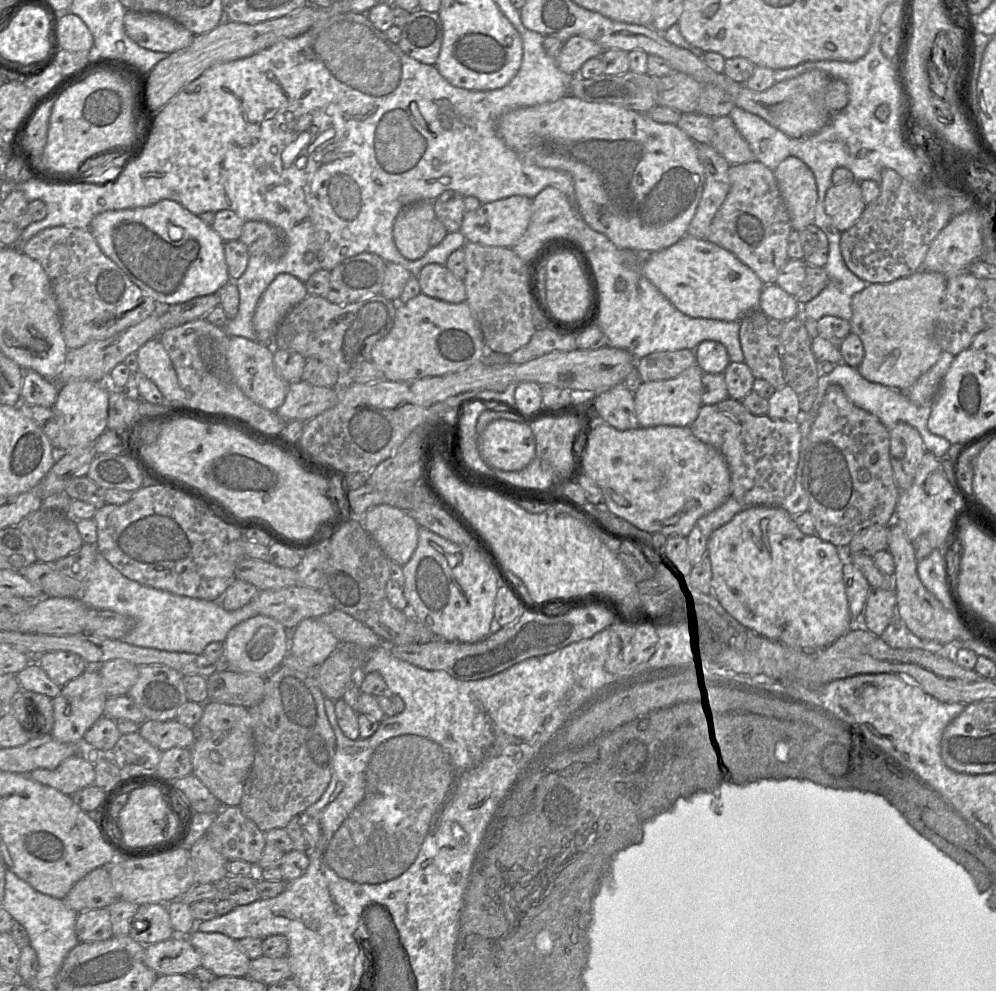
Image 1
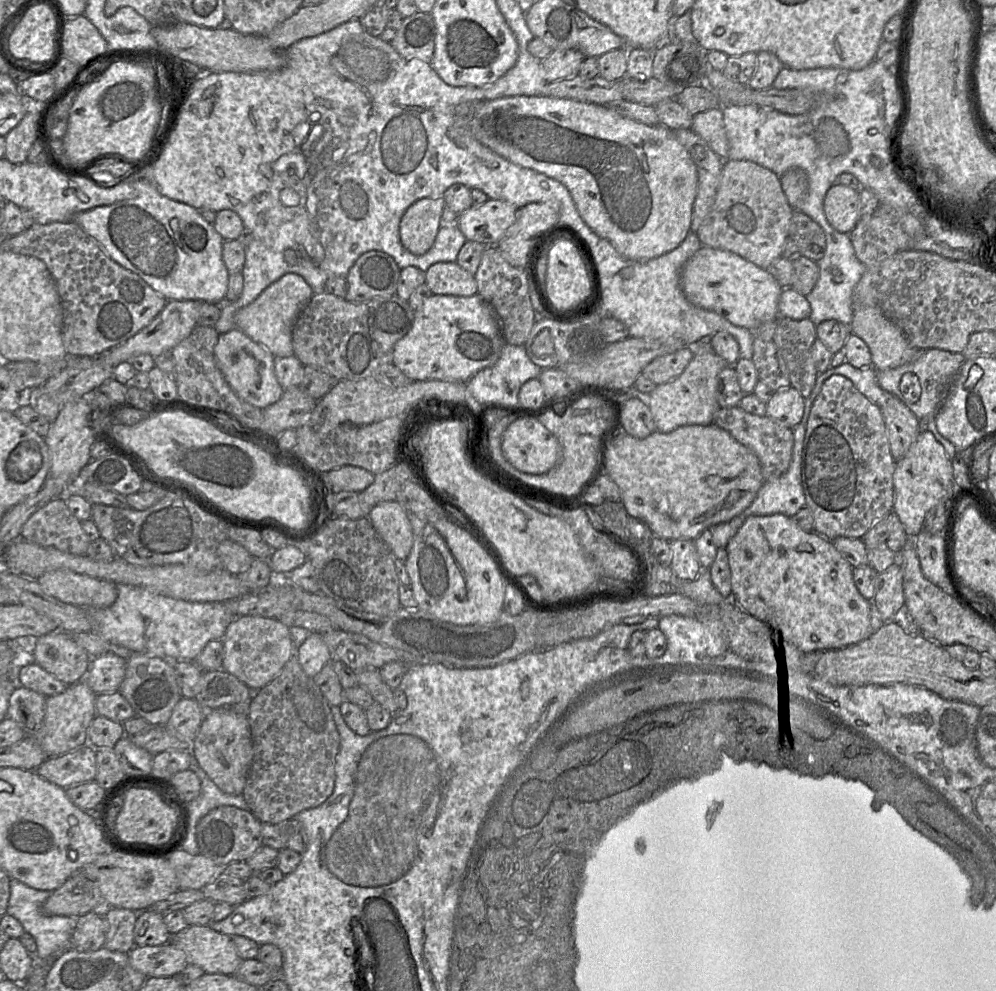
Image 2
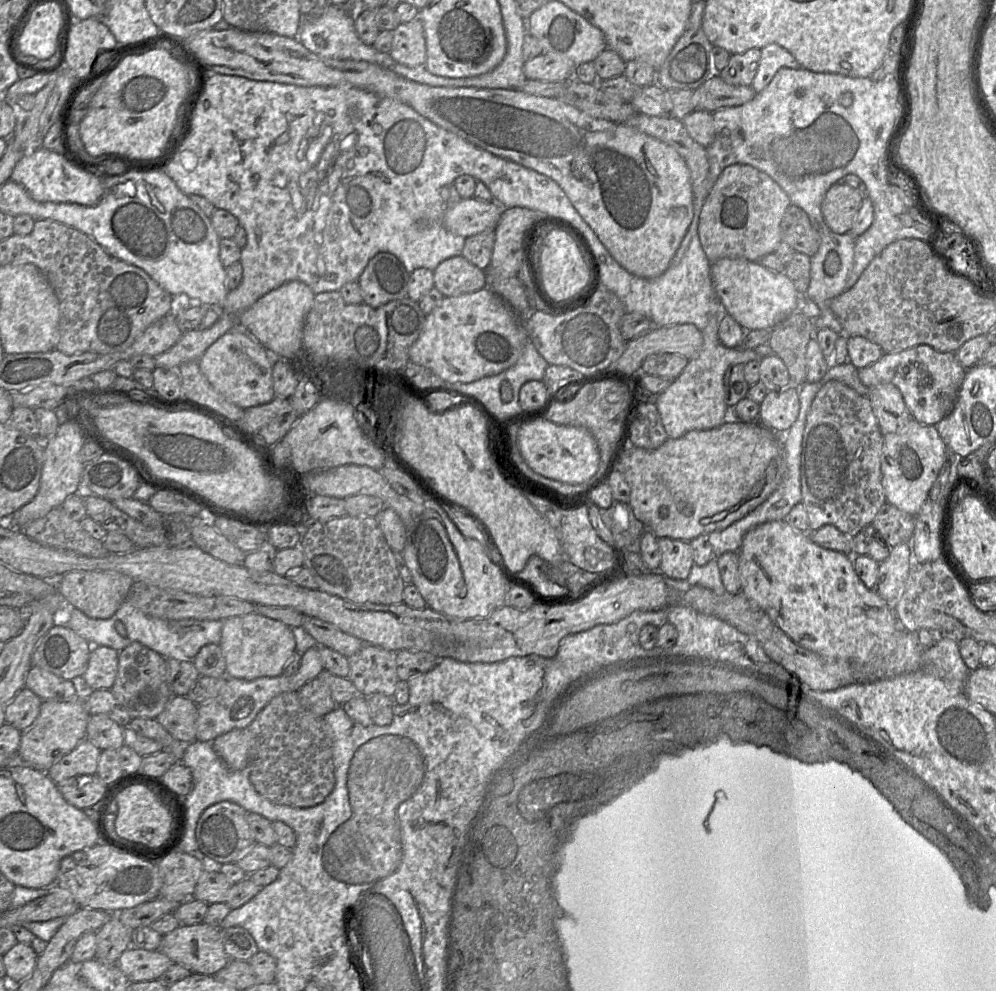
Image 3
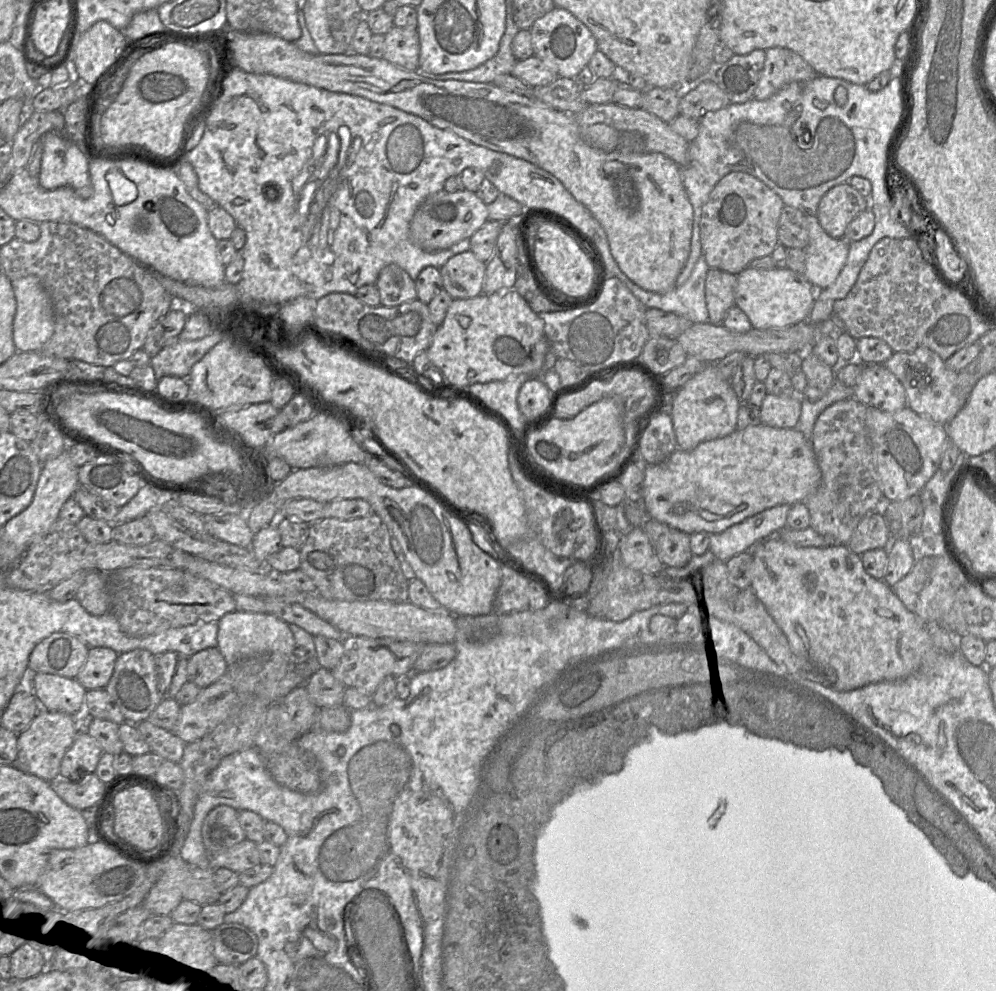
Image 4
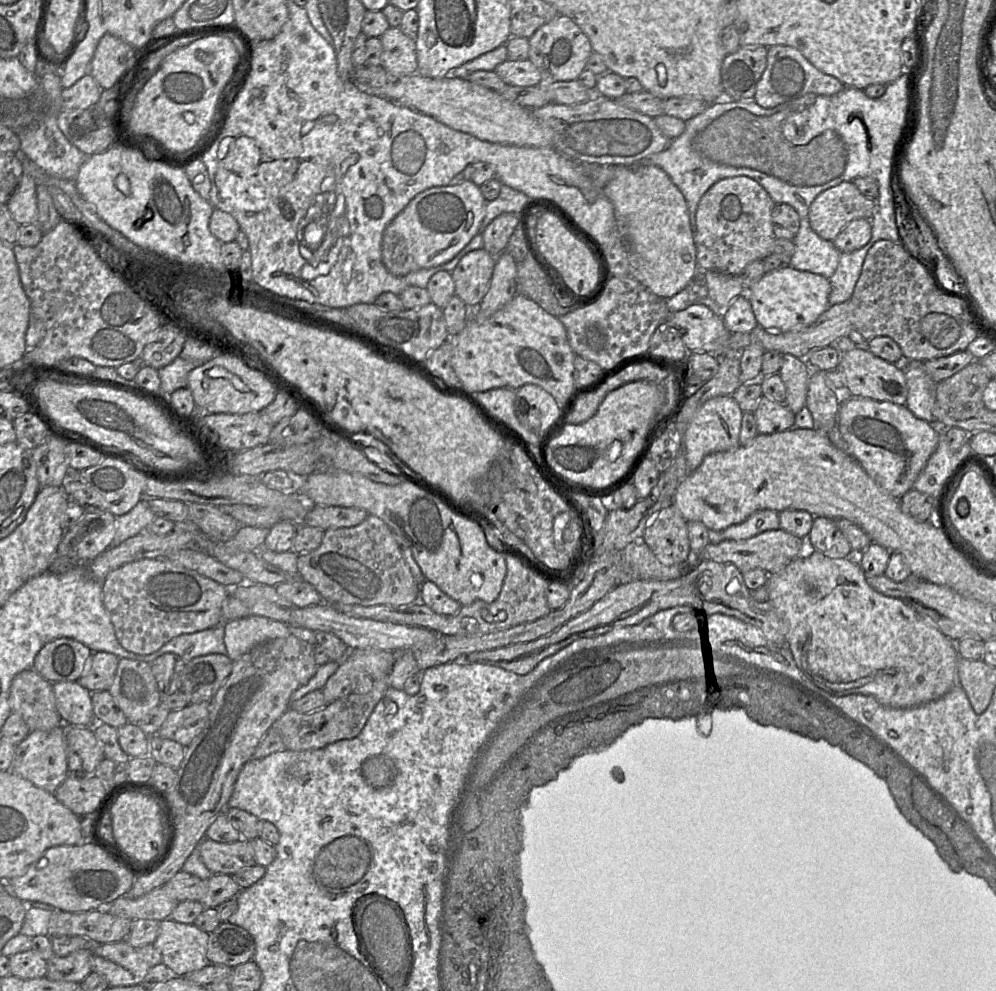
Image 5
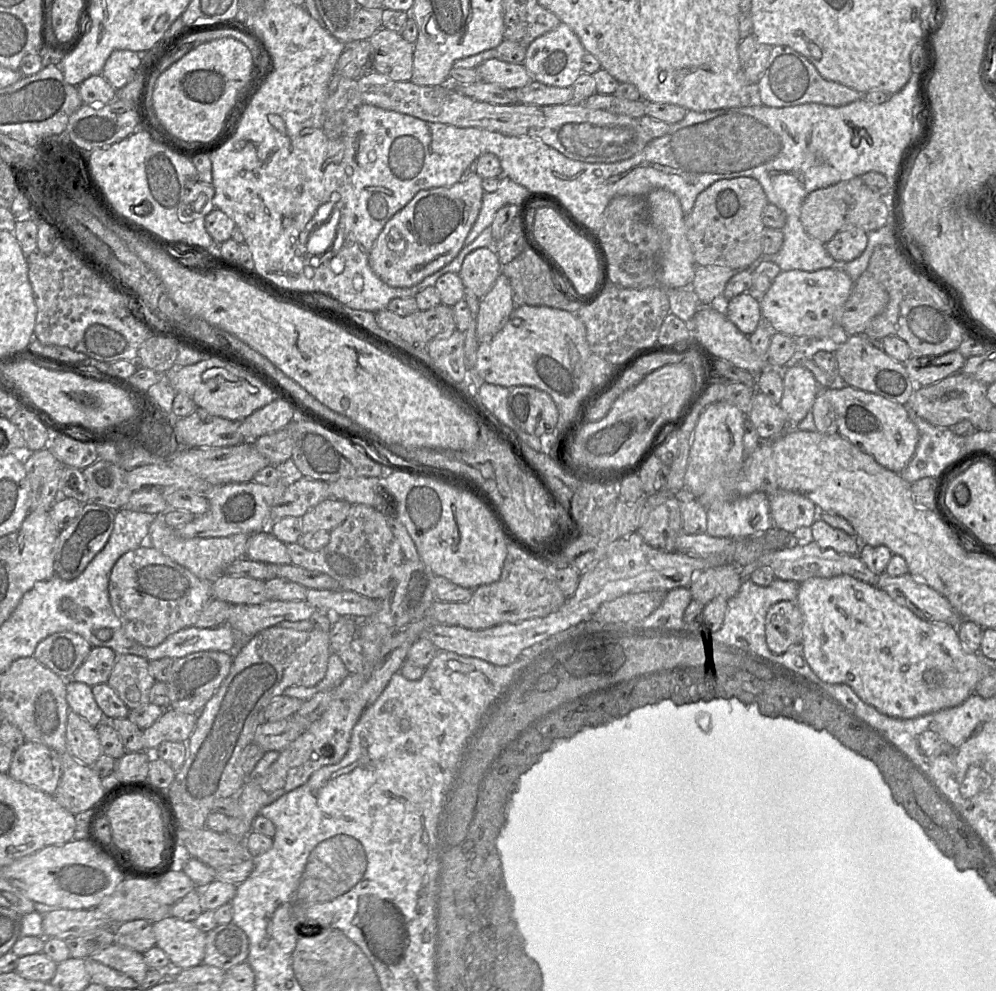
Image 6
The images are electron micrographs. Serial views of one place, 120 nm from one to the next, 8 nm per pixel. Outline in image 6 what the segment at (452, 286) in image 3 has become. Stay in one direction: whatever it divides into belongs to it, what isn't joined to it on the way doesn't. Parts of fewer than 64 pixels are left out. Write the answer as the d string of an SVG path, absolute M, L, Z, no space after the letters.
M480 247L465 256L459 276L464 287L482 299L494 285L501 267L496 252L488 247Z

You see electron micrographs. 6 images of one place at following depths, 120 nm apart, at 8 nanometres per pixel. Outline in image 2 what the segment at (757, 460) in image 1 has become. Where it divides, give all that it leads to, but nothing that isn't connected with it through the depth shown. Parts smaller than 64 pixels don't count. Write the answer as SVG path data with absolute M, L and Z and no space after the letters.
M738 405L719 408L714 415L713 424L729 432L733 438L757 456L764 482L766 480L775 480L787 471L792 459L794 445L793 428L766 415L758 416L748 413Z

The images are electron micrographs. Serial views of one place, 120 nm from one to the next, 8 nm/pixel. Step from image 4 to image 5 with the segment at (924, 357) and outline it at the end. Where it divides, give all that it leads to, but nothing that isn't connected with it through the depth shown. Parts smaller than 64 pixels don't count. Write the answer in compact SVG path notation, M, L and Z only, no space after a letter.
M904 360L902 370L907 384L906 407L917 418L927 423L935 422L933 406L936 400L937 383L926 373L925 361Z

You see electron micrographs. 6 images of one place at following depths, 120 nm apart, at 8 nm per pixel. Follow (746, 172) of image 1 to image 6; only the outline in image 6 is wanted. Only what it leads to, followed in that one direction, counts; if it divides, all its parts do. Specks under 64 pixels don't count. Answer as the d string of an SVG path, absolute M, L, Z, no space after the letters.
M751 177L722 179L714 182L696 198L692 211L685 216L685 228L696 265L721 266L742 270L752 267L762 256L763 209L768 199L761 184Z

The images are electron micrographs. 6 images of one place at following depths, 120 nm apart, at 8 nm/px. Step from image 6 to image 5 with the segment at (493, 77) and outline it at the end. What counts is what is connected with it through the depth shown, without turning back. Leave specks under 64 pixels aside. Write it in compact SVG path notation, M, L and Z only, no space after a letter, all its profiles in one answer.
M528 58L521 61L507 59L499 64L494 72L507 85L528 87L542 84L545 81L542 72Z

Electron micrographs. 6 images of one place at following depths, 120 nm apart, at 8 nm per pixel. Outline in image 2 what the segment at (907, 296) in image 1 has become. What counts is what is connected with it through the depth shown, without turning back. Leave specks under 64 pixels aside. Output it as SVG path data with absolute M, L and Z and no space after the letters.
M879 307L854 309L850 327L851 333L860 337L869 347L872 366L877 371L897 368L912 362L919 356L919 351L926 350L911 347L901 330L883 315Z

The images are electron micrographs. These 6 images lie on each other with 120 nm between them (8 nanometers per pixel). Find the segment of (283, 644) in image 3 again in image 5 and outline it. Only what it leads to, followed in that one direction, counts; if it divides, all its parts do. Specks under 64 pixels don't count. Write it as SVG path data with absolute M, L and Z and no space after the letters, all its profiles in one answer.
M250 615L221 624L224 627L226 655L232 661L259 644L291 634L285 623L262 616Z

